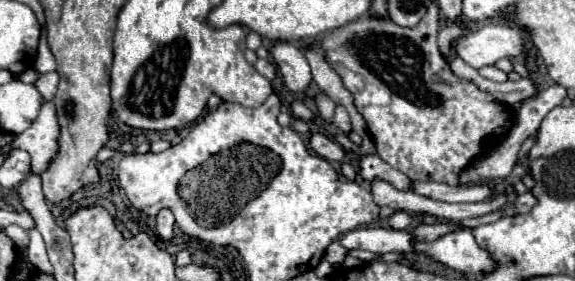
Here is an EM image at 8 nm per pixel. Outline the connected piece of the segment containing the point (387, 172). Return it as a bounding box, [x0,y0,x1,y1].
[359,154,413,192]

